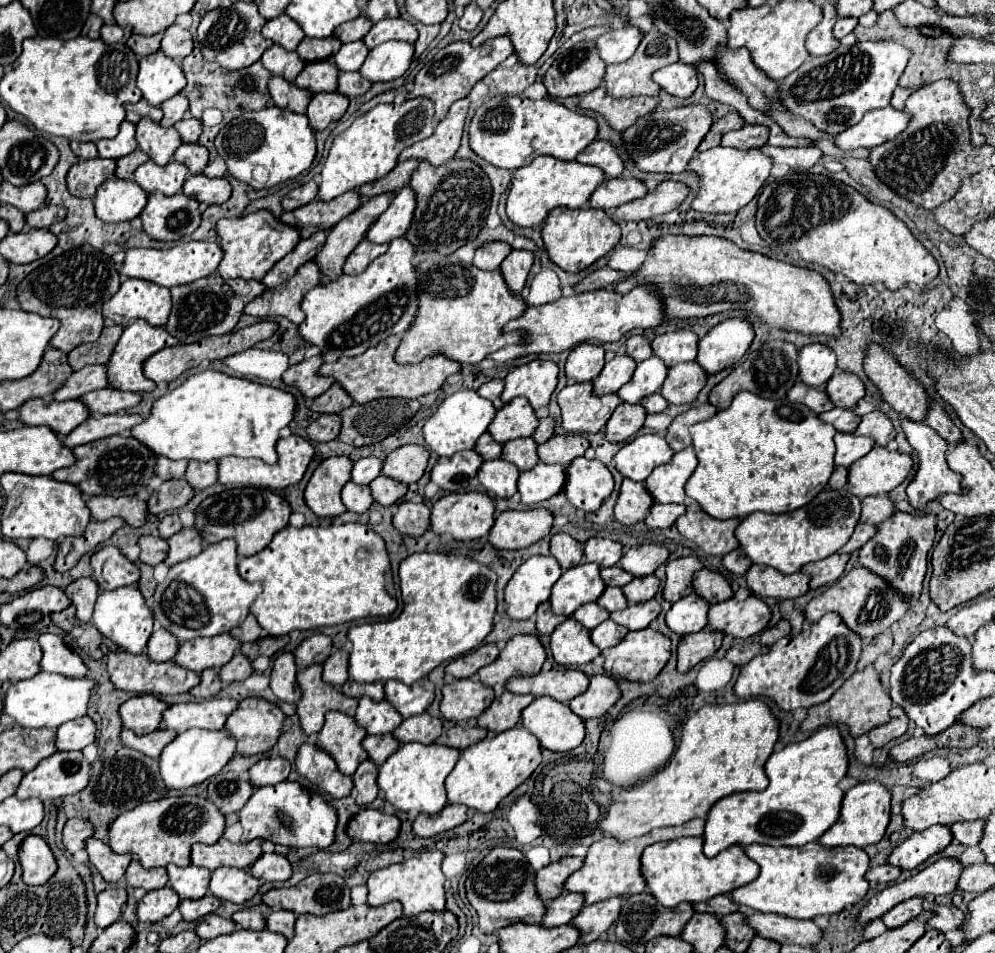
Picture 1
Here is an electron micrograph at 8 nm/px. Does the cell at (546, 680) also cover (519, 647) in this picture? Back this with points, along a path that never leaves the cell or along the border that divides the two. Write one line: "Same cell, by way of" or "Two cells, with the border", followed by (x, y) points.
Two cells, with the border (505, 685), (511, 677), (536, 675), (537, 673), (540, 673), (544, 668)

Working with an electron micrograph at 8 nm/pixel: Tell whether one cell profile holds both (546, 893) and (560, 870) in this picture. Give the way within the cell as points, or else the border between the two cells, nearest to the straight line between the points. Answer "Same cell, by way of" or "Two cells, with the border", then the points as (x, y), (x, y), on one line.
Same cell, by way of (549, 879)

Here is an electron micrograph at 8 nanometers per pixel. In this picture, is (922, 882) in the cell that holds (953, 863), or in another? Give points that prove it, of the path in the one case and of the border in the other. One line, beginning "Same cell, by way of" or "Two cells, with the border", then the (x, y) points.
Same cell, by way of (935, 872)

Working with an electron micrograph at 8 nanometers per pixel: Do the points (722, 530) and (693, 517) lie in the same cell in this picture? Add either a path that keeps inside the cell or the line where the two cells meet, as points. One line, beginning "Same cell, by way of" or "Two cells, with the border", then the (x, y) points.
Same cell, by way of (708, 524)

